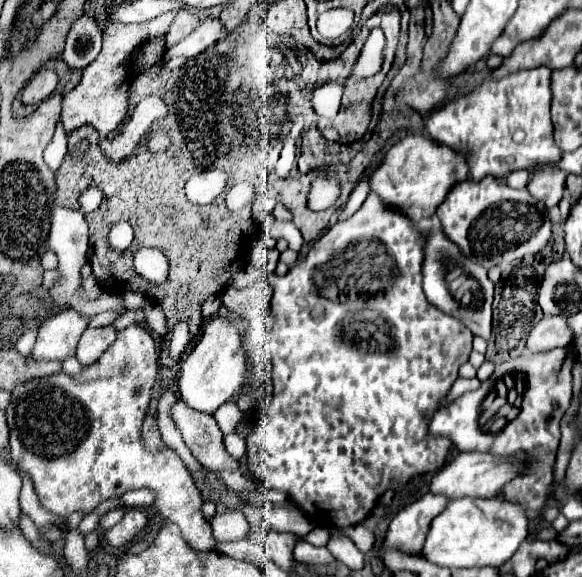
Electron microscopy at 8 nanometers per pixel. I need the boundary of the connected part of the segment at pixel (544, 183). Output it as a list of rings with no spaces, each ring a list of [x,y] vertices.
[[[548,168],[532,174],[528,190],[536,200],[546,204],[546,208],[554,208],[562,200],[564,184],[566,184],[566,174],[562,170]]]

